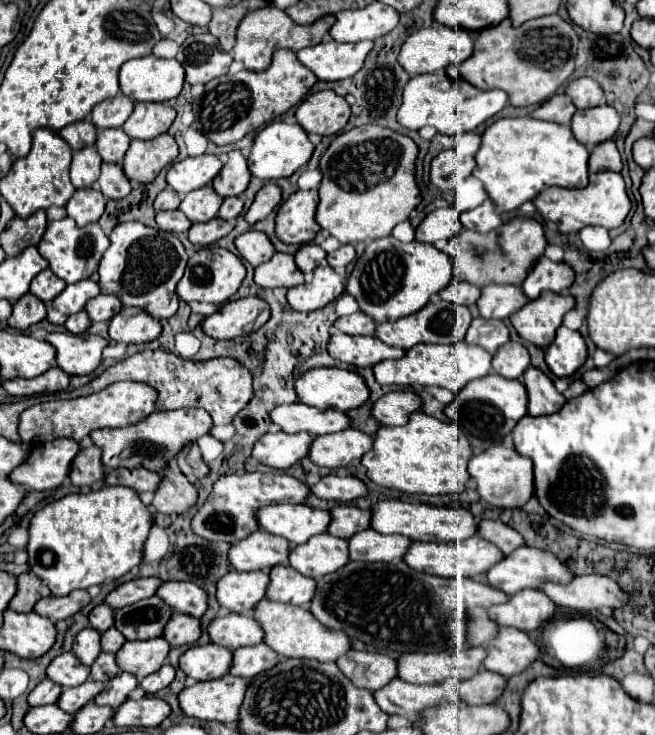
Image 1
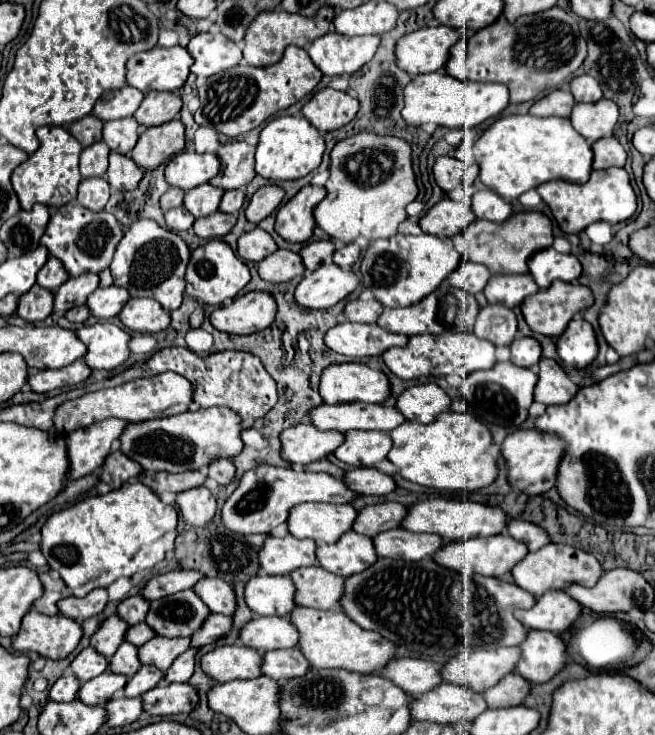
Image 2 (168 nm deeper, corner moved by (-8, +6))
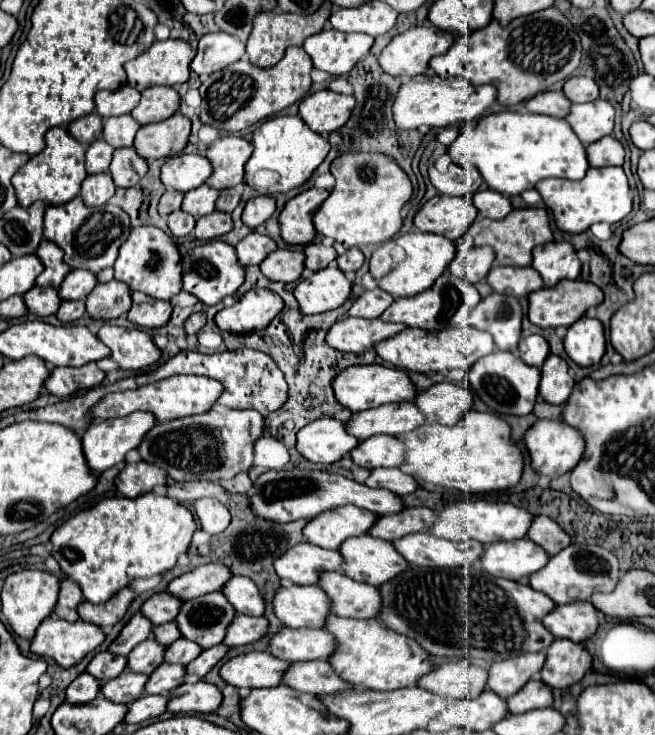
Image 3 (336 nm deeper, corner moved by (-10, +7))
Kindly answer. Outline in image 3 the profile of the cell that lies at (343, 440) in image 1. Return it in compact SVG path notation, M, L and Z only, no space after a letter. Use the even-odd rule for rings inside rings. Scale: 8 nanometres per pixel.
M370 437L370 441L360 441L352 451L350 457L356 465L364 469L376 467L400 467L404 461L404 445L398 437Z

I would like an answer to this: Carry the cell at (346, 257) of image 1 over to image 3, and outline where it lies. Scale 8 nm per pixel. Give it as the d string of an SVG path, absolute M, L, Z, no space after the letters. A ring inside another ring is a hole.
M352 247L352 249L348 249L344 255L340 255L340 257L336 259L336 263L338 263L338 267L340 267L344 273L354 273L354 271L358 271L358 269L362 267L364 255L362 255L362 251L360 251L358 247Z

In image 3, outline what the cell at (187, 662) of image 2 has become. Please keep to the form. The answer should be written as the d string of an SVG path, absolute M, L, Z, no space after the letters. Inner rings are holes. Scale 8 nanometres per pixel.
M222 643L210 647L210 649L204 649L194 661L190 661L190 665L186 665L186 673L202 679L226 655L226 651L228 651L228 647Z

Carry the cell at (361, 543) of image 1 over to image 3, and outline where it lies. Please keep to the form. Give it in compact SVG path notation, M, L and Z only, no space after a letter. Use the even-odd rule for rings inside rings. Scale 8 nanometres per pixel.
M412 533L392 545L408 563L420 567L472 567L484 549L478 541L438 539L432 533Z

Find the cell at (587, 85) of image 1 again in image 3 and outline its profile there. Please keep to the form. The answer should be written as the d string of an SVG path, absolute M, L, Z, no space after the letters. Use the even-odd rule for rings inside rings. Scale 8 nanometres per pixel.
M576 75L564 83L564 93L572 103L588 103L598 99L598 85L590 77Z

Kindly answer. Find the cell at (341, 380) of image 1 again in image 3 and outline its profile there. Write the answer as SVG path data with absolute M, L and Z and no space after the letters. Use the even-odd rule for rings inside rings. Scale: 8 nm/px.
M356 365L350 369L342 369L340 377L332 381L332 389L340 405L350 411L364 411L364 409L380 407L384 403L400 403L416 397L416 389L410 383L408 375L400 369L392 369L384 365Z

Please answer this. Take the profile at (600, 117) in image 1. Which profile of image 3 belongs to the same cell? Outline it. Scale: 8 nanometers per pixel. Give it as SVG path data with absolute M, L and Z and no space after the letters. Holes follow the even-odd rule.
M596 99L590 103L572 105L566 121L574 129L574 133L580 137L580 141L584 145L590 145L606 135L612 135L614 115L616 115L616 109L610 101Z

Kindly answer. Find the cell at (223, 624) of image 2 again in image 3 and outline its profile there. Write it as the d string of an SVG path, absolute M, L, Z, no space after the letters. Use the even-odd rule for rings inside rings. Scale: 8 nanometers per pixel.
M236 615L234 621L230 623L230 629L226 629L224 645L248 645L254 643L256 639L264 637L268 621L264 617L248 617L248 615Z

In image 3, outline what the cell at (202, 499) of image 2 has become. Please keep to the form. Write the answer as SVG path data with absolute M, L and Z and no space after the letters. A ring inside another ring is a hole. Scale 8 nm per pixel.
M212 497L194 501L194 511L200 521L200 527L210 535L222 533L230 525L230 519L232 519L226 505L222 505L218 499L212 499Z

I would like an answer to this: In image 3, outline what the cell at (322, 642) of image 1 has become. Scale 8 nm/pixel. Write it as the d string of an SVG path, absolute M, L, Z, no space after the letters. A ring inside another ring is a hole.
M330 615L326 617L324 629L336 641L334 655L328 657L328 663L338 673L338 677L346 679L352 687L374 689L374 691L412 687L416 685L418 677L422 677L432 669L428 653L416 641L386 629L376 619L366 621L366 619L346 619Z

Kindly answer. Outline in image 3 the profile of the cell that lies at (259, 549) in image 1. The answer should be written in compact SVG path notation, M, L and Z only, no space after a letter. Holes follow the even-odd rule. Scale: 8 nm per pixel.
M298 543L274 561L274 571L282 583L294 585L314 585L322 571L338 571L340 567L342 555L338 551L318 549L310 543Z

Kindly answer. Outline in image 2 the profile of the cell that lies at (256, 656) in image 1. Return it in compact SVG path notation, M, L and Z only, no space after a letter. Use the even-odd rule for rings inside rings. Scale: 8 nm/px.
M270 650L264 654L264 674L276 682L302 678L310 670L310 662L296 650Z

